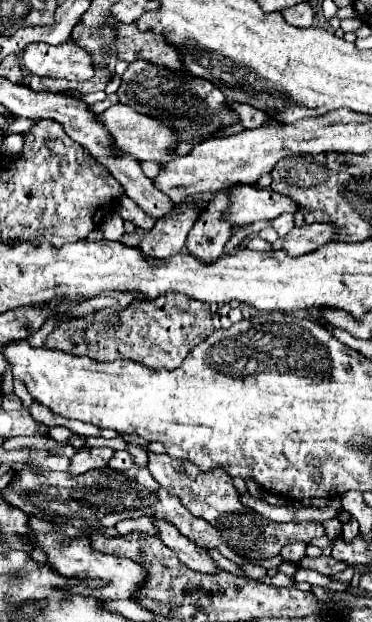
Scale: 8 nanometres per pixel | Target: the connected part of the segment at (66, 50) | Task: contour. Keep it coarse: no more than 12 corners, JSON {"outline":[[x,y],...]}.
{"outline":[[32,43],[32,75],[88,81],[90,53],[74,43]]}

